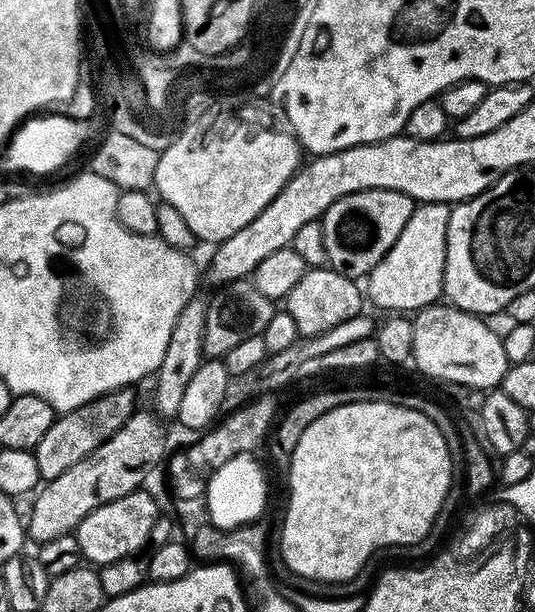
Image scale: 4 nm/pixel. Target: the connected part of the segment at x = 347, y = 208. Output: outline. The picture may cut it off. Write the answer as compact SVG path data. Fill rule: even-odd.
M363 190L334 200L322 219L328 266L350 279L367 279L378 260L394 248L394 240L402 236L402 228L406 228L406 220L410 220L413 209L410 196L393 190Z

